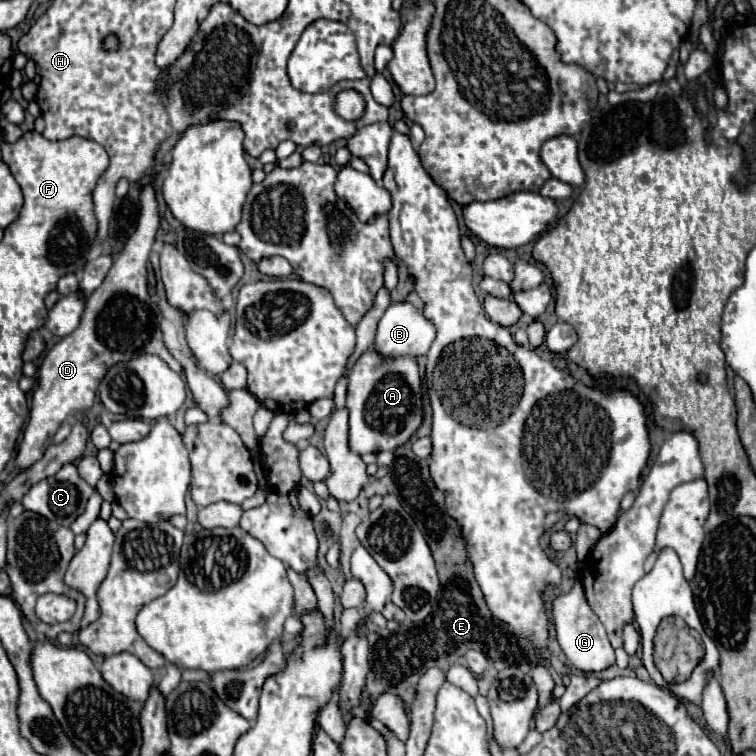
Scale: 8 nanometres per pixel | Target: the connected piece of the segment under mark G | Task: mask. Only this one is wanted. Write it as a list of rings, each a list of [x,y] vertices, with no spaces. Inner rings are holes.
[[[575,583],[575,587],[567,595],[559,595],[553,603],[553,625],[557,629],[557,641],[565,653],[565,657],[581,671],[603,671],[615,663],[613,647],[607,639],[605,627],[599,617],[593,613],[589,603],[585,601],[583,585]]]

